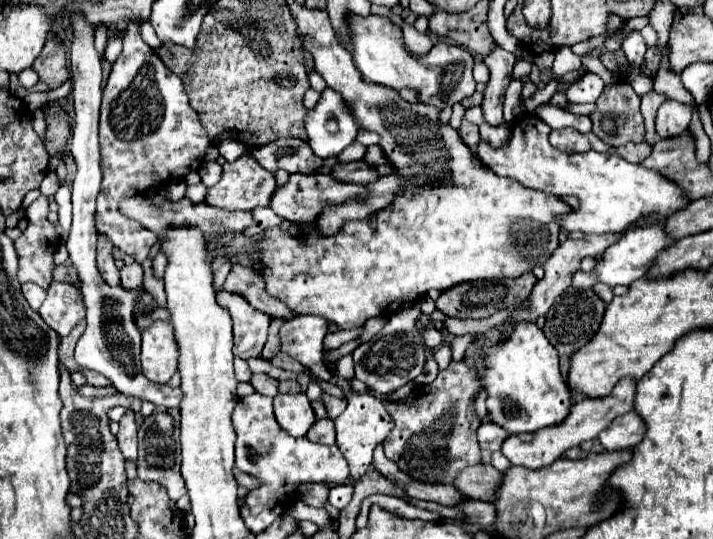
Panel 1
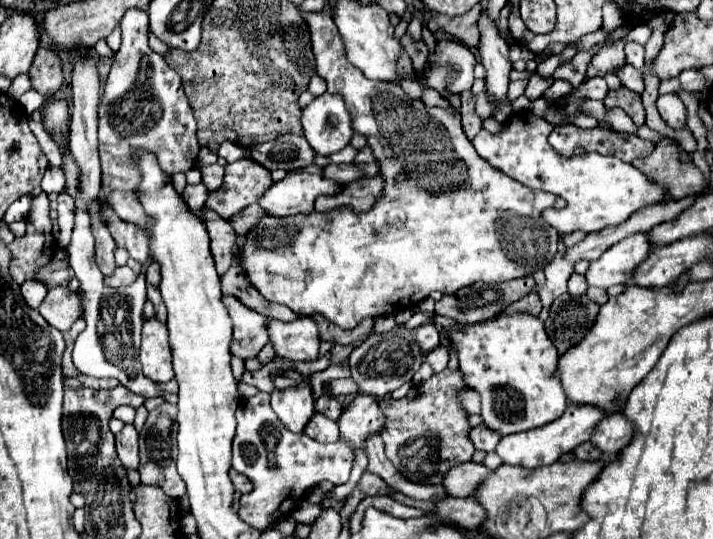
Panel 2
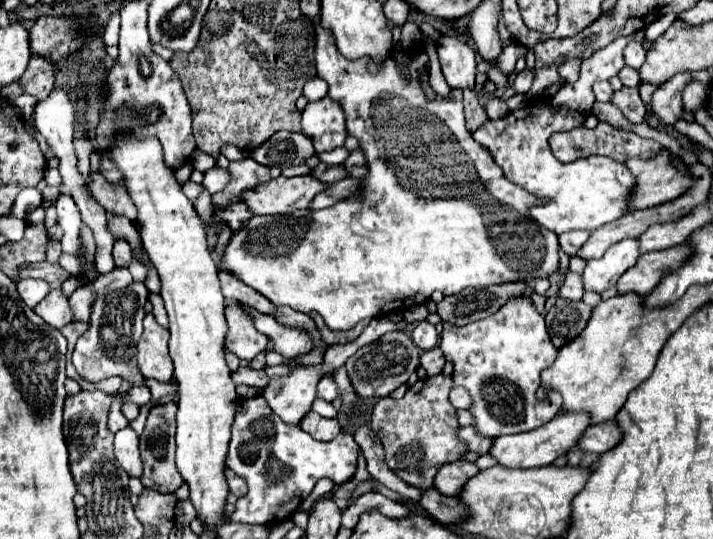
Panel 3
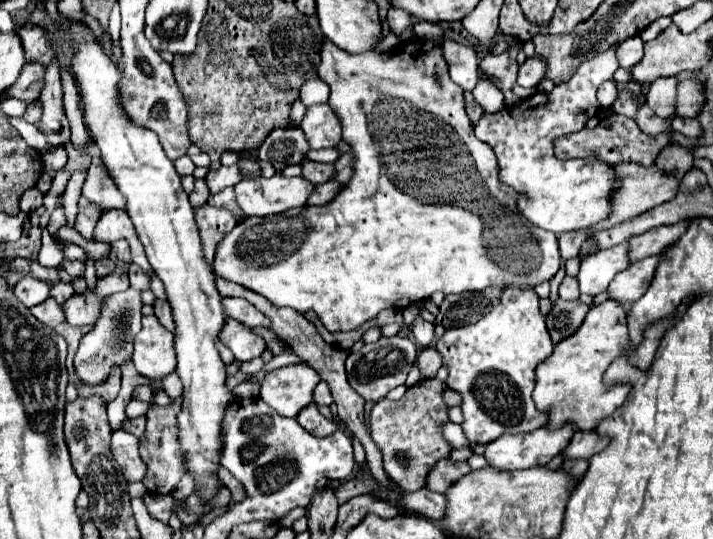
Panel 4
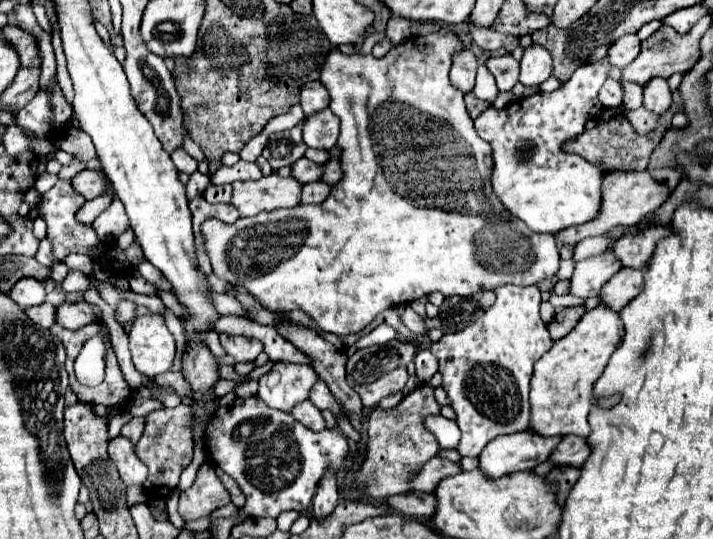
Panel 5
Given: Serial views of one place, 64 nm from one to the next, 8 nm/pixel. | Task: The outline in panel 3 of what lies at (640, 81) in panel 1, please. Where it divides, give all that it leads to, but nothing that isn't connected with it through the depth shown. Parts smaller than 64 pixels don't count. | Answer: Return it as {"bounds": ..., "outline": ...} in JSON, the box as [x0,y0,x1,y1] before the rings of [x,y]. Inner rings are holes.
{"bounds":[618,66,640,88],"outline":[[[624,66],[624,68],[620,70],[618,78],[622,80],[624,86],[630,86],[630,88],[638,88],[638,86],[640,86],[640,74],[638,74],[638,70],[634,70],[634,68],[630,68],[630,66]]]}

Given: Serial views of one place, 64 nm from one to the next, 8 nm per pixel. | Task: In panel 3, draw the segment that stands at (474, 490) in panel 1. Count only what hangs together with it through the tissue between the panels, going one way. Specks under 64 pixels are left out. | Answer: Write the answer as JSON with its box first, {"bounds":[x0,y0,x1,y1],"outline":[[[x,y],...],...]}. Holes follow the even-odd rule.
{"bounds":[434,460,480,496],"outline":[[[466,460],[444,464],[434,480],[434,488],[446,496],[456,496],[466,486],[466,480],[470,480],[470,476],[474,476],[478,472],[480,472],[480,468]]]}

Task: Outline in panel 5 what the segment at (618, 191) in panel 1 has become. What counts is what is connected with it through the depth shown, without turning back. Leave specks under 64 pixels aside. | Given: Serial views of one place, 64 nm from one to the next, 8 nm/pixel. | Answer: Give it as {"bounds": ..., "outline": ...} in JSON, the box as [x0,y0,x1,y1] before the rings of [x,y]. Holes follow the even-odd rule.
{"bounds":[476,60,610,234],"outline":[[[600,60],[579,66],[568,82],[554,92],[536,92],[508,104],[508,108],[484,110],[476,120],[476,134],[492,146],[492,188],[504,208],[524,220],[534,232],[556,234],[570,226],[594,220],[602,204],[604,174],[582,156],[566,154],[562,144],[576,138],[584,124],[602,110],[598,90],[608,78],[610,64]]]}

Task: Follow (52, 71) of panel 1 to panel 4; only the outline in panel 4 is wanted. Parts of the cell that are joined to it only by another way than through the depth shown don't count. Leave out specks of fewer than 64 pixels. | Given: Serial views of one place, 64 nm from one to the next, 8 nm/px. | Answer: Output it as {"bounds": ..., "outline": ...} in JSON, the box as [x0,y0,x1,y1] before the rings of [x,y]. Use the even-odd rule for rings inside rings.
{"bounds":[8,62,46,102],"outline":[[[28,62],[18,80],[14,82],[14,86],[8,88],[10,96],[12,98],[20,98],[24,102],[34,102],[40,98],[40,92],[44,88],[44,72],[46,72],[46,66],[38,64],[38,62]]]}

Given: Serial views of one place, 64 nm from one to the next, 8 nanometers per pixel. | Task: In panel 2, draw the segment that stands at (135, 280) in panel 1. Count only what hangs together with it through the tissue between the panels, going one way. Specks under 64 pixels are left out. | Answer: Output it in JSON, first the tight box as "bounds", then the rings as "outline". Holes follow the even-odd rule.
{"bounds":[106,266,138,286],"outline":[[[122,266],[122,268],[116,268],[116,272],[114,272],[110,278],[106,278],[106,282],[108,282],[110,286],[128,286],[128,284],[132,284],[136,278],[138,278],[138,272],[134,272],[134,270],[128,268],[128,266]]]}

